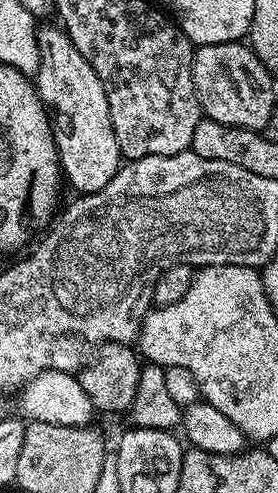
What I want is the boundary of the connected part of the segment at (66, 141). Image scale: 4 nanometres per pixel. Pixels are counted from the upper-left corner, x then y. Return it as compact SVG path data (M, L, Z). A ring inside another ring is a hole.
M65 28L38 29L38 49L40 50L40 66L36 77L38 96L42 99L42 105L52 121L54 129L54 141L56 150L62 161L62 174L67 185L75 188L75 193L99 192L118 173L124 157L120 146L116 142L116 134L112 130L112 114L108 110L108 94L104 90L104 82L92 70L88 58L76 50L72 38L66 33Z

